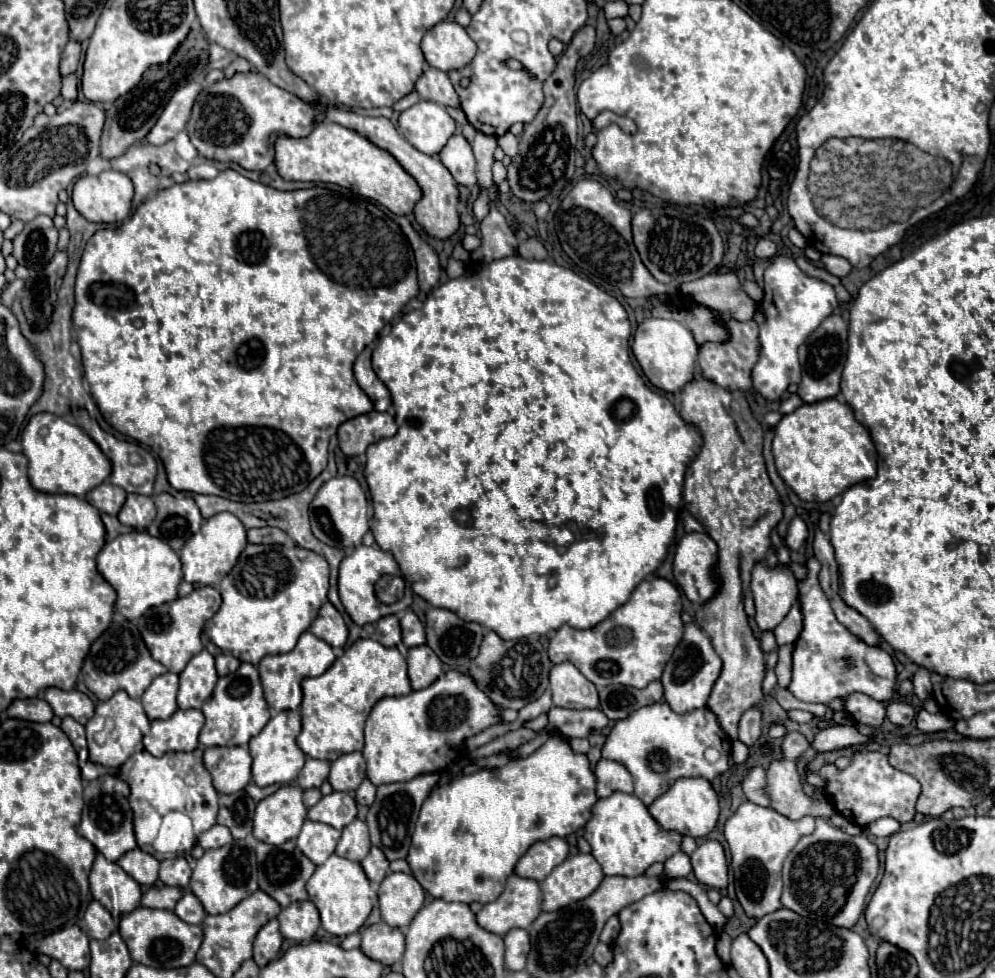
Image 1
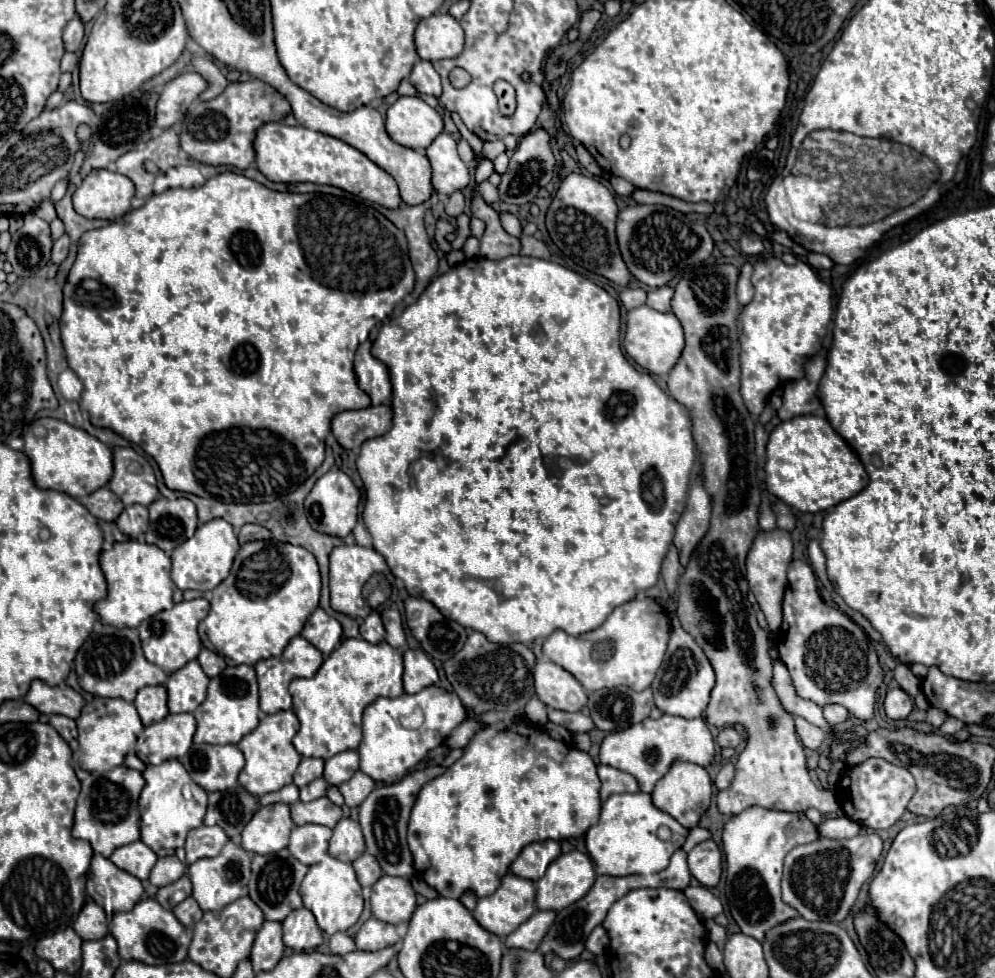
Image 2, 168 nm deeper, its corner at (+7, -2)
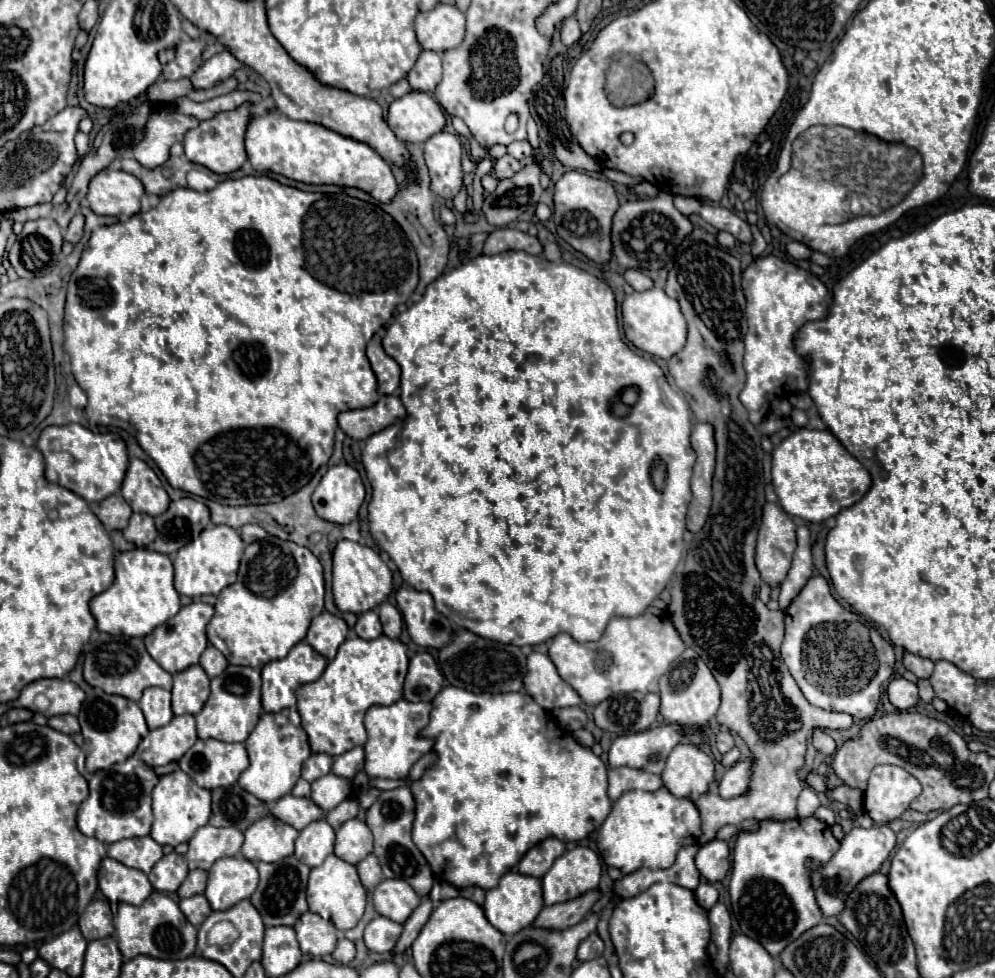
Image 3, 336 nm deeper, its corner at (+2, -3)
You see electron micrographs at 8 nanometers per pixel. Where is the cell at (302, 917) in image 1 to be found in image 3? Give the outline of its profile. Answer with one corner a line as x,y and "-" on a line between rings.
306,912
294,926
298,934
298,942
304,954
324,956
332,954
338,940
338,930
330,920
320,918
318,914

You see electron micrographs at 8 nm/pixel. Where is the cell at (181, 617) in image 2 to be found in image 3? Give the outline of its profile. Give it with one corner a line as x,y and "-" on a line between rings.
192,602
190,606
182,606
180,612
170,618
166,624
158,626
152,634
148,634
144,638
144,644
148,648
148,654
166,670
166,672
182,672
192,664
198,664
200,654
204,652
204,648
208,646
208,638
206,638
206,624
210,622
214,614
214,608
210,604
204,602

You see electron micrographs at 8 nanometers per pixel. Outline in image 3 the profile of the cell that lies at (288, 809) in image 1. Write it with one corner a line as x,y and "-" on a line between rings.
266,816
246,830
242,854
250,862
278,862
294,854
296,836
296,828

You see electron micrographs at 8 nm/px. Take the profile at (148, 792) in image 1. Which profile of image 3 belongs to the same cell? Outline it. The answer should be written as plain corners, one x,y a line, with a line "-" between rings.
174,772
174,774
166,774
160,778
158,786
152,792
152,812
154,812
154,824
152,824
152,832
150,836
158,842
158,844
170,844
170,846
178,846
180,842
188,842
194,832
208,824
211,810
211,791
200,788
188,774
184,772

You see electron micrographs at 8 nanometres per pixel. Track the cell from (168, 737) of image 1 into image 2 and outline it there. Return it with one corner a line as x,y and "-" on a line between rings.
171,713
163,721
143,725
132,754
147,765
159,765
167,759
179,759
191,749
193,735
195,717
191,713

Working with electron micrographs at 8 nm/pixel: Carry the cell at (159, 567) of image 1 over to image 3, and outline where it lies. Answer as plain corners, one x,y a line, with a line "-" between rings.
134,548
122,552
114,566
114,584
90,600
90,612
96,620
98,632
106,632
110,636
124,634
144,638
180,610
180,598
174,588
174,568
168,556
148,548

